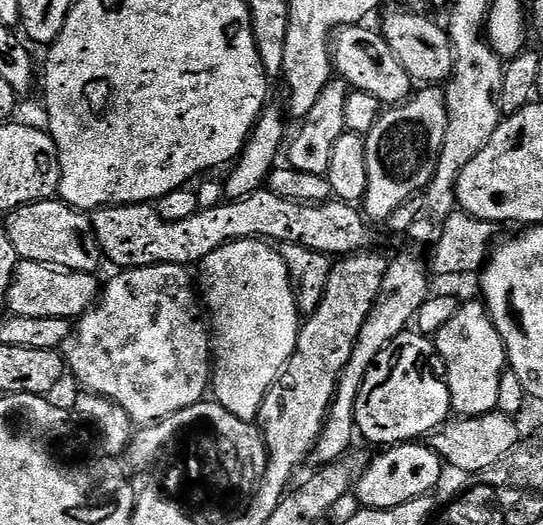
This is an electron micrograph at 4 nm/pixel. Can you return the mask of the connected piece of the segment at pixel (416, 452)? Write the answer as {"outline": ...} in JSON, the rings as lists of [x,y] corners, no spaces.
{"outline":[[[424,442],[397,444],[381,452],[384,452],[381,456],[371,457],[367,471],[354,489],[365,508],[397,508],[420,496],[428,496],[439,486],[446,471],[440,455]]]}

